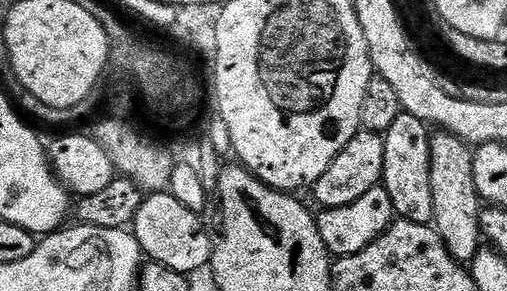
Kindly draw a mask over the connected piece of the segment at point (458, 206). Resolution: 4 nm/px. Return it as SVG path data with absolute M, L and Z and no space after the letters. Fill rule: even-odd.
M444 131L430 137L430 188L433 197L431 225L439 234L447 252L461 264L471 263L482 248L480 212L482 200L472 176L473 151L461 138Z

